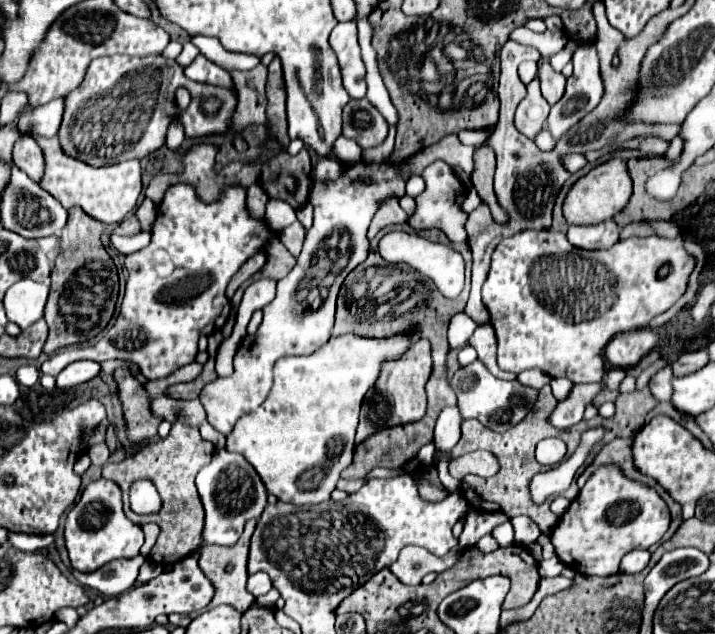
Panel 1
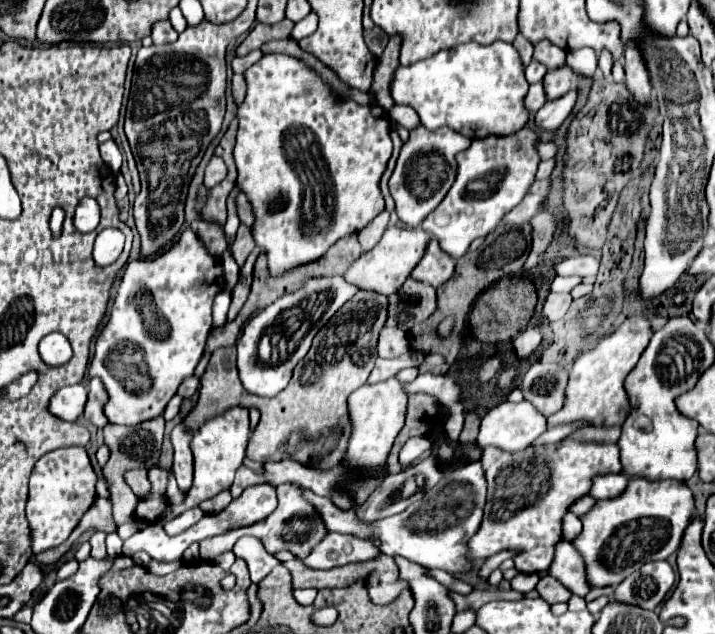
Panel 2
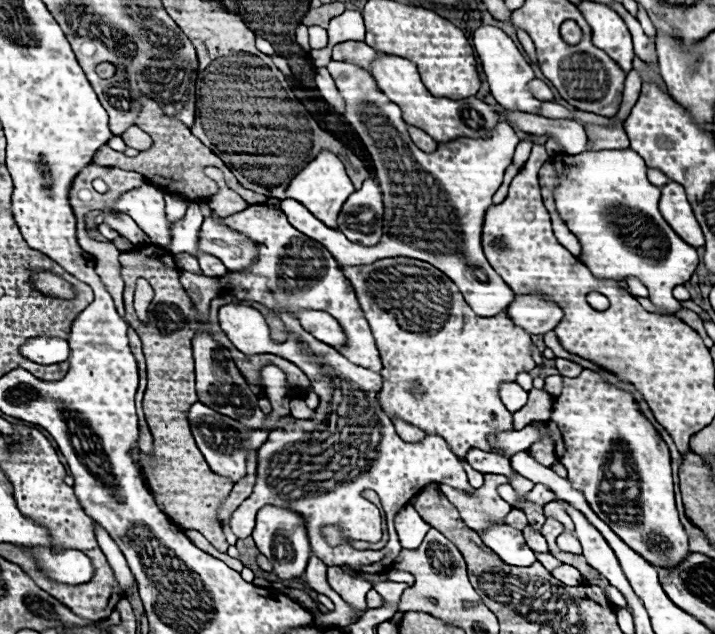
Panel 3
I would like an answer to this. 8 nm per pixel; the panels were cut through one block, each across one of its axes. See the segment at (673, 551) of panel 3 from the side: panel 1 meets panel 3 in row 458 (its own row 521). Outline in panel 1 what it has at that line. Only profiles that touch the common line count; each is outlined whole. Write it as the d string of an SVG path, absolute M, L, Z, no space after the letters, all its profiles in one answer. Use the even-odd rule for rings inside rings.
M600 466L584 484L578 498L552 530L558 558L574 572L586 576L612 576L624 554L646 550L660 542L670 526L670 510L658 492L638 480L626 478L620 466ZM628 502L632 506L620 506Z

